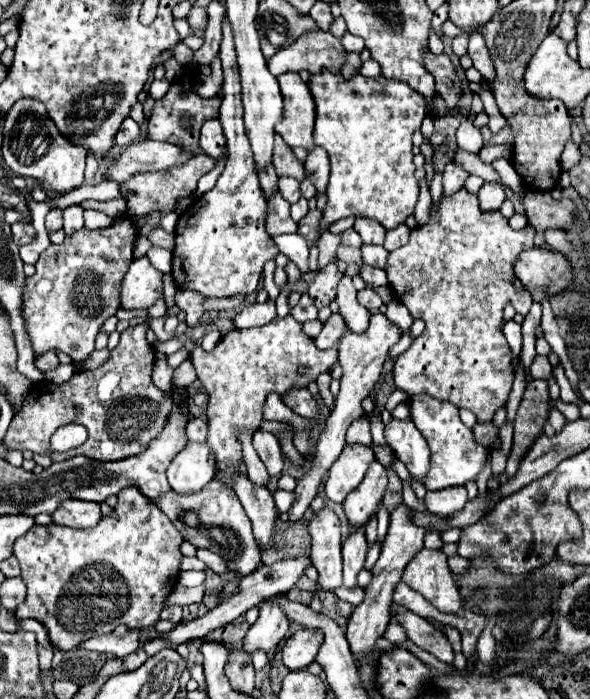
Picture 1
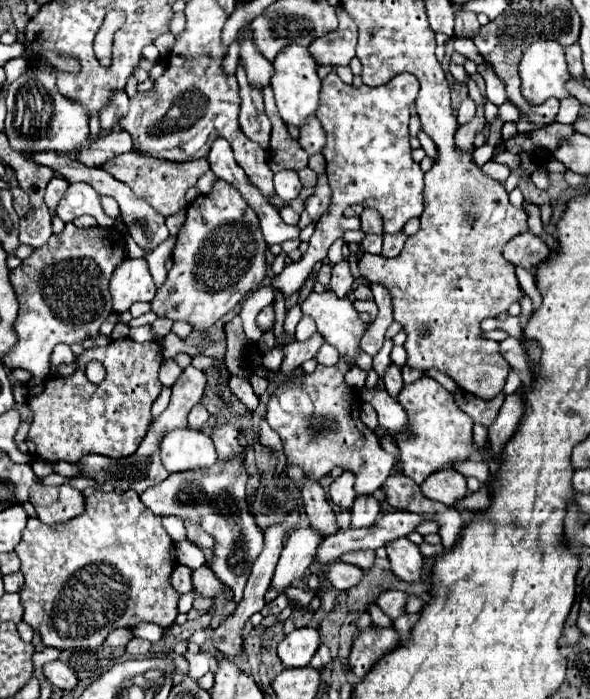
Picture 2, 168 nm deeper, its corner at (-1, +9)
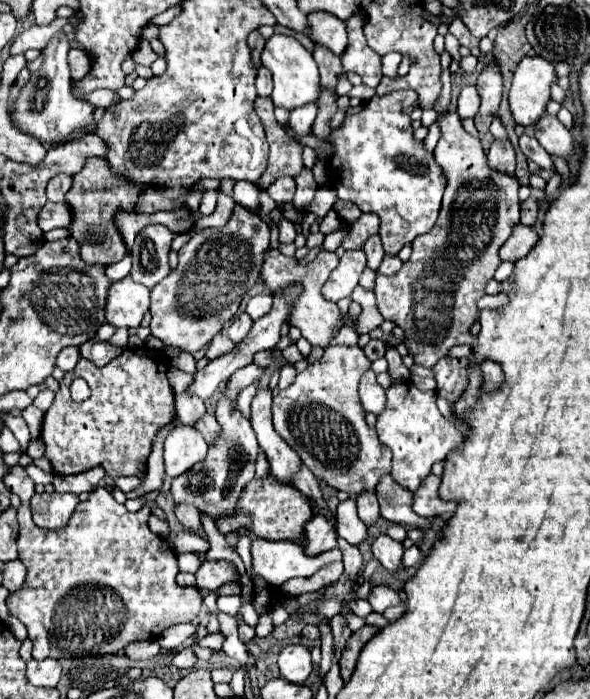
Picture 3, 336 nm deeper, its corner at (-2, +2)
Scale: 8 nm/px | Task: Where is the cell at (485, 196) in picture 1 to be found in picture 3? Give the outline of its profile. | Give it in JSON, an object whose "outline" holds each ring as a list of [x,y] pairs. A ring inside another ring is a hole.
{"outline":[[[494,140],[494,144],[490,146],[490,152],[488,152],[488,160],[490,160],[492,170],[504,172],[504,174],[514,174],[516,158],[514,158],[514,148],[508,140],[506,142]]]}

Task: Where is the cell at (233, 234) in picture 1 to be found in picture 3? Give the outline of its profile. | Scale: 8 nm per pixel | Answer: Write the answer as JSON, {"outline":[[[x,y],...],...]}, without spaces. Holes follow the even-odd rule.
{"outline":[[[240,204],[222,228],[204,228],[194,234],[178,252],[178,268],[152,288],[152,334],[190,354],[204,348],[236,316],[244,294],[256,286],[268,246],[268,224]]]}

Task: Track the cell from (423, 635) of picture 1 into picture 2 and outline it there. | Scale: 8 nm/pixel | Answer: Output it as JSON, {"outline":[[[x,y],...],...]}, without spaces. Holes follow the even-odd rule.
{"outline":[[[387,589],[387,591],[381,591],[375,599],[375,603],[379,603],[379,607],[383,609],[383,613],[391,619],[397,619],[399,615],[403,615],[403,605],[405,605],[405,599],[407,595],[403,591],[397,591],[397,589]]]}

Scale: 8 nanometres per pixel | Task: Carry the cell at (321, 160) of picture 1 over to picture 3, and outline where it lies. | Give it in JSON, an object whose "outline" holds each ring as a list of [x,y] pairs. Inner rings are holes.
{"outline":[[[306,104],[290,112],[290,128],[298,138],[310,136],[316,118],[316,104]]]}

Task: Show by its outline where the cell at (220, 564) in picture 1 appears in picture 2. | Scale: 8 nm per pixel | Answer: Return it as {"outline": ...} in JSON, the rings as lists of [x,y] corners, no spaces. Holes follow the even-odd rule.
{"outline":[[[185,523],[185,529],[187,529],[187,539],[191,543],[195,543],[197,547],[203,547],[203,549],[211,549],[213,547],[213,537],[207,535],[201,525],[197,523]]]}

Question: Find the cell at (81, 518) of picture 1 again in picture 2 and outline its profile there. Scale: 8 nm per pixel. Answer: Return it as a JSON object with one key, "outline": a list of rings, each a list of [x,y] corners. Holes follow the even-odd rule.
{"outline":[[[37,483],[29,491],[29,503],[35,507],[37,517],[41,517],[45,525],[65,523],[73,519],[73,515],[79,515],[83,499],[83,493],[67,483],[59,487],[45,487]]]}

